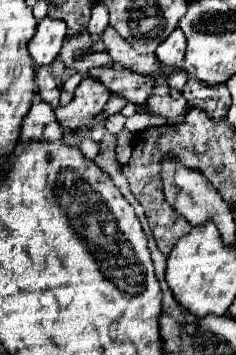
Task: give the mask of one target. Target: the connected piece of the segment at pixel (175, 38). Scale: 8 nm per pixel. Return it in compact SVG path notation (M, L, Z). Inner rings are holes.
M176 28L158 48L156 48L156 56L164 66L176 68L174 64L184 60L184 52L186 52L186 38L184 32L180 28Z

